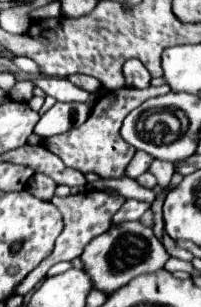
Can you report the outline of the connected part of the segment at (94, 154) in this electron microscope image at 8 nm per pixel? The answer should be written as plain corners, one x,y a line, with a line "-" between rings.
168,85
162,87
146,87
146,89
134,89
134,87
124,87
124,89
116,89
116,91
104,91
100,93
100,97
96,99
88,121
84,121
80,127
70,129
58,137
50,137
44,139
44,147
50,145
50,151
54,155
58,155
68,167
78,169
82,173
90,173
94,171
100,177
124,177
124,169
130,163
130,157
134,157
136,149
132,145
128,145
122,137
120,137
120,127
124,117
136,109
138,105
142,105
146,99
158,97
168,93

